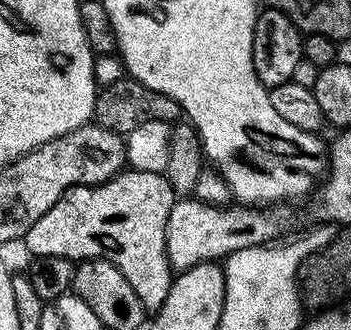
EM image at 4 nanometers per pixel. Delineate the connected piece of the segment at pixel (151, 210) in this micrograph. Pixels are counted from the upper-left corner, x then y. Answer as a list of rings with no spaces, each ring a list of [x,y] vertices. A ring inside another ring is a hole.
[[[122,170],[102,184],[80,184],[68,188],[55,206],[39,218],[27,229],[23,237],[23,245],[30,257],[58,256],[74,262],[82,260],[106,260],[115,265],[119,274],[131,282],[131,290],[139,294],[139,302],[143,302],[146,313],[152,314],[167,302],[167,290],[171,290],[174,269],[169,267],[167,258],[167,218],[173,209],[175,193],[169,180],[159,172],[134,172]]]

